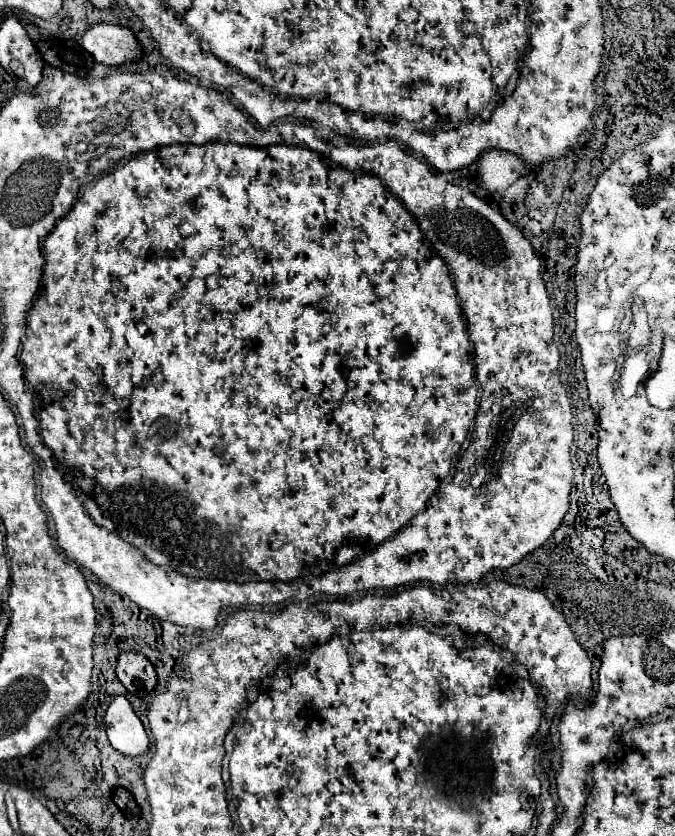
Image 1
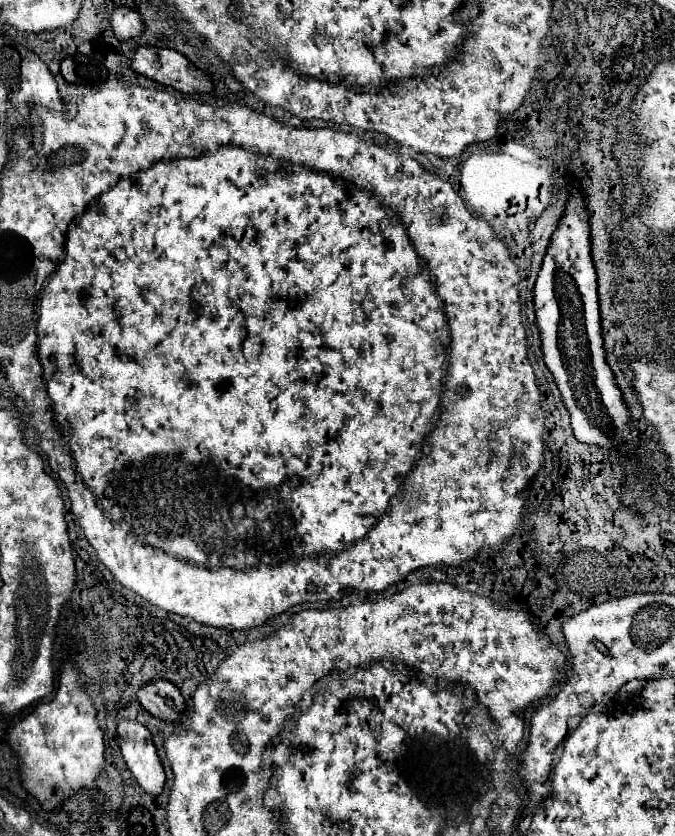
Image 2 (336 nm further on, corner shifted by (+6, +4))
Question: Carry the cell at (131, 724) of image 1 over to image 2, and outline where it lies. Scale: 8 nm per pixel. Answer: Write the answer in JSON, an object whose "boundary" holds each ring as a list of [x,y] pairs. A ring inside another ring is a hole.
{"boundary":[[[118,722],[118,744],[136,782],[150,794],[160,794],[166,782],[150,730],[140,722]]]}

